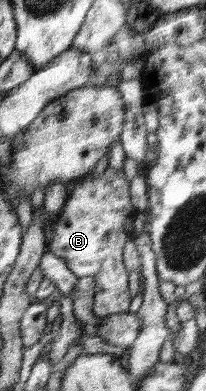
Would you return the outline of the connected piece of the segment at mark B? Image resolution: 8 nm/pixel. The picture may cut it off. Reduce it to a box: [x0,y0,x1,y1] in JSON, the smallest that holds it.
[47,164,133,316]

